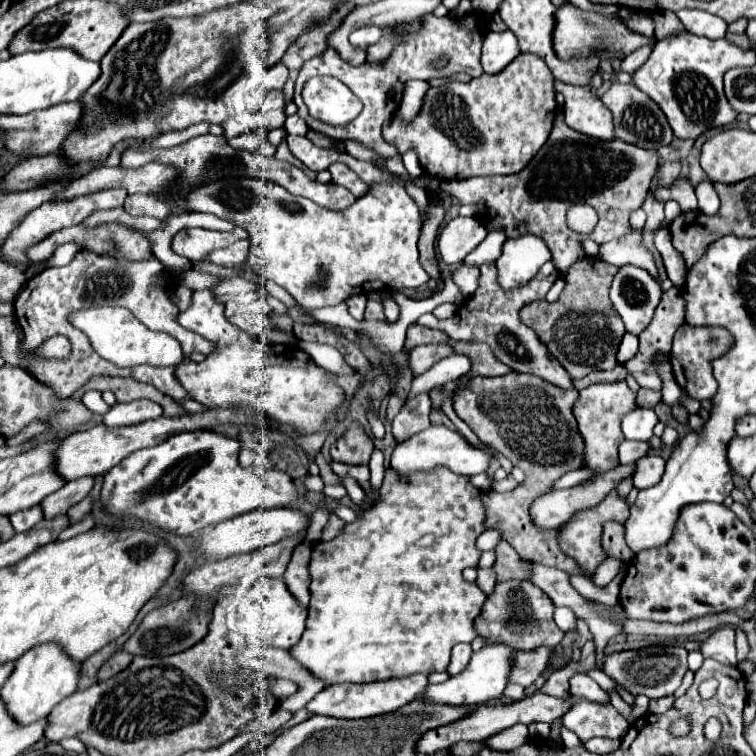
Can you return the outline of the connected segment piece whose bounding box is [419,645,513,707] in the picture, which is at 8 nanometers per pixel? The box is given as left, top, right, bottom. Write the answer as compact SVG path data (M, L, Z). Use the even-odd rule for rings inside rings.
M485 645L481 651L473 653L469 665L459 673L449 677L445 683L439 685L427 685L421 693L423 703L437 703L437 705L477 705L487 703L491 699L501 699L503 689L509 679L509 669L513 665L513 651L505 645Z

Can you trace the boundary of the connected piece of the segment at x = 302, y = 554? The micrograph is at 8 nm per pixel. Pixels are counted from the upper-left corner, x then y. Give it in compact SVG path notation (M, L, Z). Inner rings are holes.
M301 543L295 549L293 559L283 575L287 587L303 607L307 607L309 603L309 559L311 559L311 547Z

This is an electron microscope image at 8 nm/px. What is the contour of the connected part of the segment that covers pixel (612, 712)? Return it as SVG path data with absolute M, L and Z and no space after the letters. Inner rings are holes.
M575 701L563 715L563 725L573 731L581 741L591 737L625 737L629 723L611 705L593 705L591 701Z

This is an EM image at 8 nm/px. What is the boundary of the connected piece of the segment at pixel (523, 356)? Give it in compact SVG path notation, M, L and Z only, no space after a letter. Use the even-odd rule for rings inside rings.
M549 261L543 265L543 271L539 271L539 275L533 281L529 281L529 285L515 289L513 293L503 293L503 289L497 285L495 265L483 265L481 277L479 277L479 289L471 295L469 301L463 301L459 305L457 313L451 319L441 321L433 313L425 313L417 319L417 323L431 327L431 329L441 329L455 341L485 341L491 345L493 353L497 353L497 359L501 359L505 365L513 367L515 371L533 373L557 387L573 389L569 373L565 373L561 363L545 349L545 345L539 341L539 337L519 321L519 309L529 301L545 299L547 291L559 279L559 275L561 273L557 271L557 267Z

